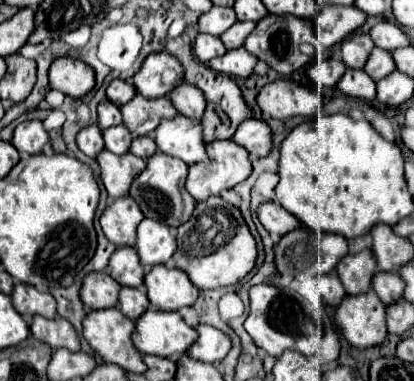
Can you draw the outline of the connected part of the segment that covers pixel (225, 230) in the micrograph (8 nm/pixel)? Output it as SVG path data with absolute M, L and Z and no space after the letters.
M211 196L197 202L193 216L177 228L177 252L173 260L199 290L211 290L239 284L255 266L257 246L239 208L225 202L221 196Z

